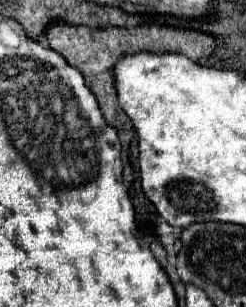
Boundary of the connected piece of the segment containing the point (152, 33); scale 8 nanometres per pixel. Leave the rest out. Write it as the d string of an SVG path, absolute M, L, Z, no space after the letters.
M63 20L49 22L49 26L43 32L43 38L47 44L57 50L65 60L77 68L85 82L87 88L95 94L99 108L103 112L103 118L107 124L111 124L121 140L121 158L123 158L123 180L125 184L133 182L133 166L129 166L129 146L135 136L131 128L131 120L121 112L115 96L115 86L113 86L113 74L111 68L115 66L117 58L123 54L135 54L139 50L149 50L149 52L181 52L189 56L191 60L207 58L213 48L215 48L215 38L205 32L197 32L191 28L169 28L169 26L135 26L135 28L121 28L121 26L105 26L105 28L89 28L89 26L71 26Z

